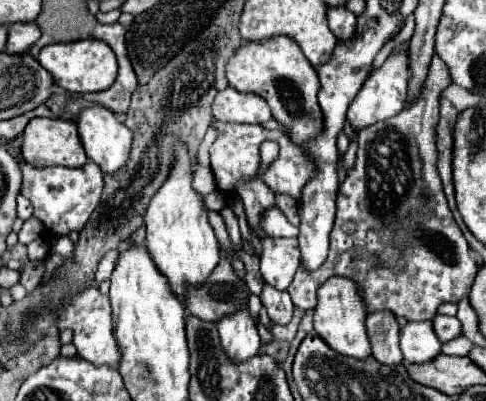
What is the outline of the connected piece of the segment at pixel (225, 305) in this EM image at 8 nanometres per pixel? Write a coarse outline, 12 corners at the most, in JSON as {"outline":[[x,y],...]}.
{"outline":[[222,248],[206,286],[190,290],[186,310],[218,322],[240,312],[248,286]]}

